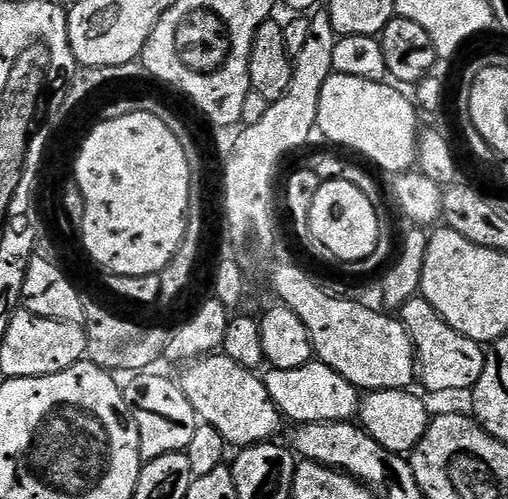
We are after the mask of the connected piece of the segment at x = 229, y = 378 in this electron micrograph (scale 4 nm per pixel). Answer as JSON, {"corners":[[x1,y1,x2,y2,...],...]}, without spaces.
{"corners":[[223,354,205,356,185,368,188,369,184,377,178,380,180,389,186,398,190,398,190,406,194,406,197,417,218,430,225,445,249,448,251,444,262,444,279,437,276,435,280,432,281,414,256,372,238,366,238,362,230,362]]}

